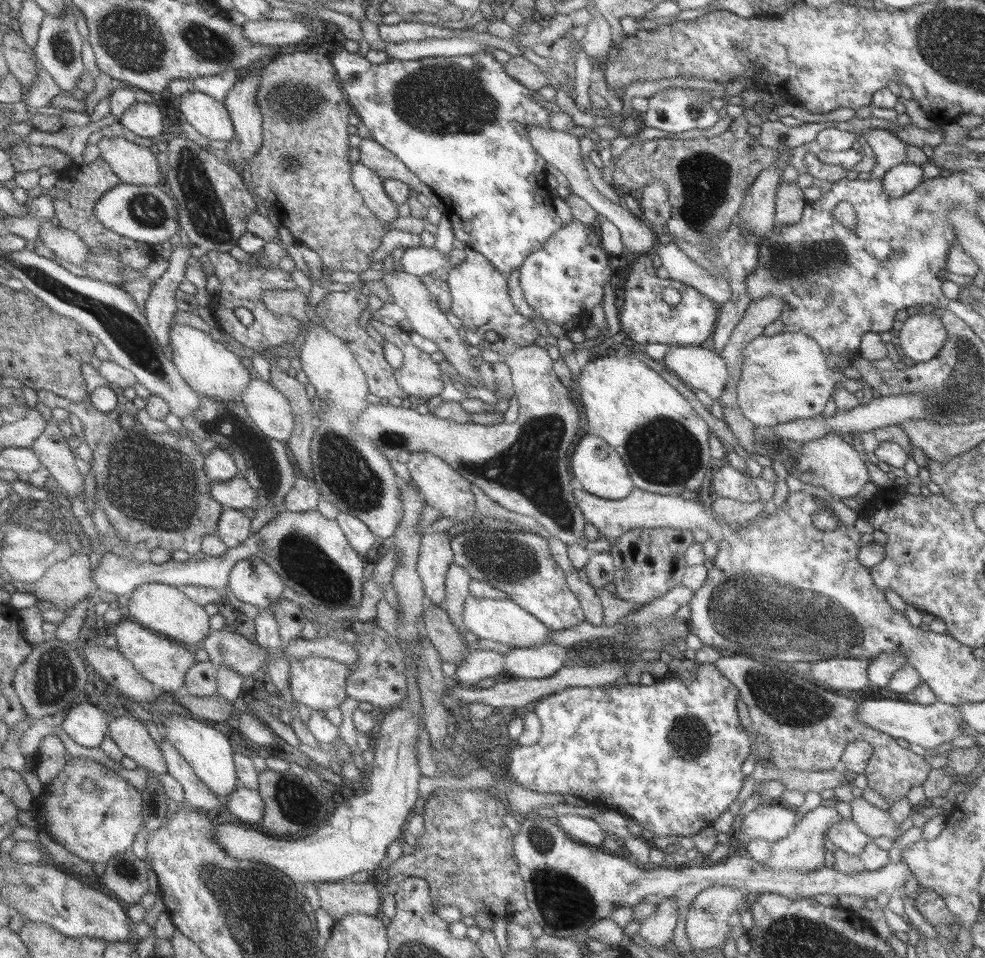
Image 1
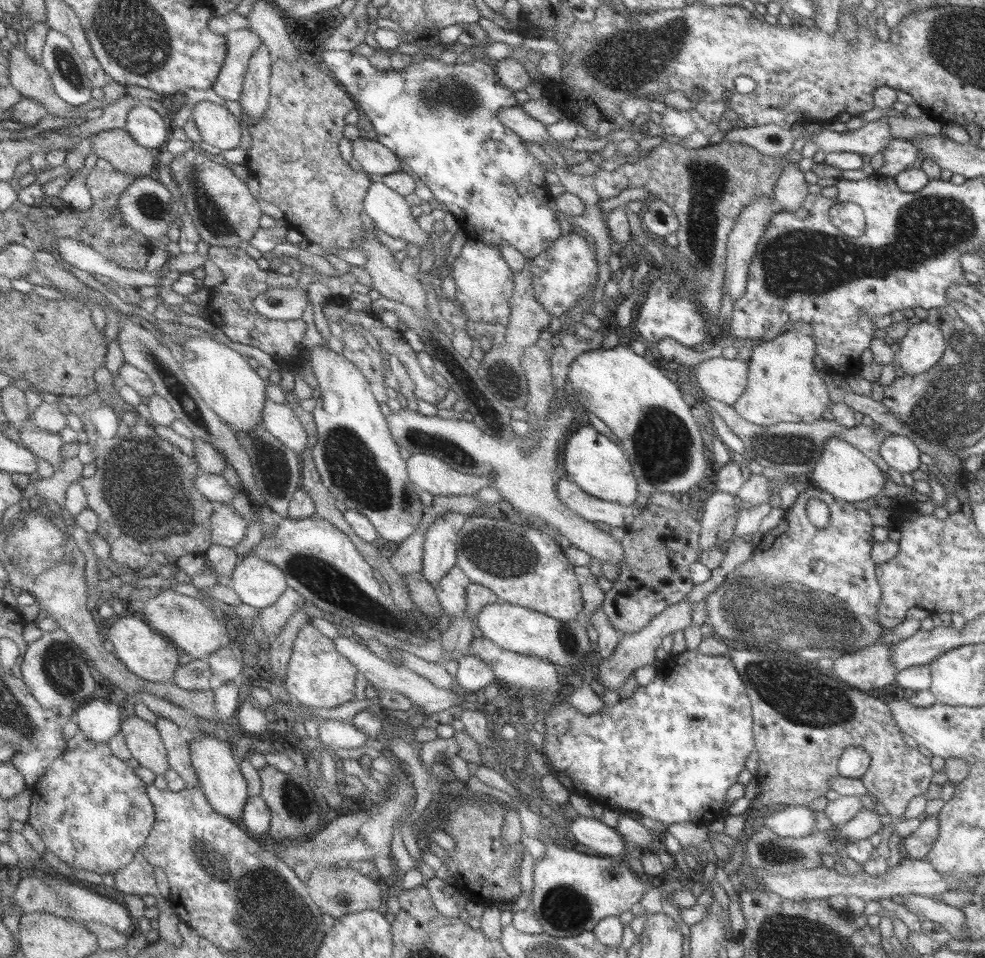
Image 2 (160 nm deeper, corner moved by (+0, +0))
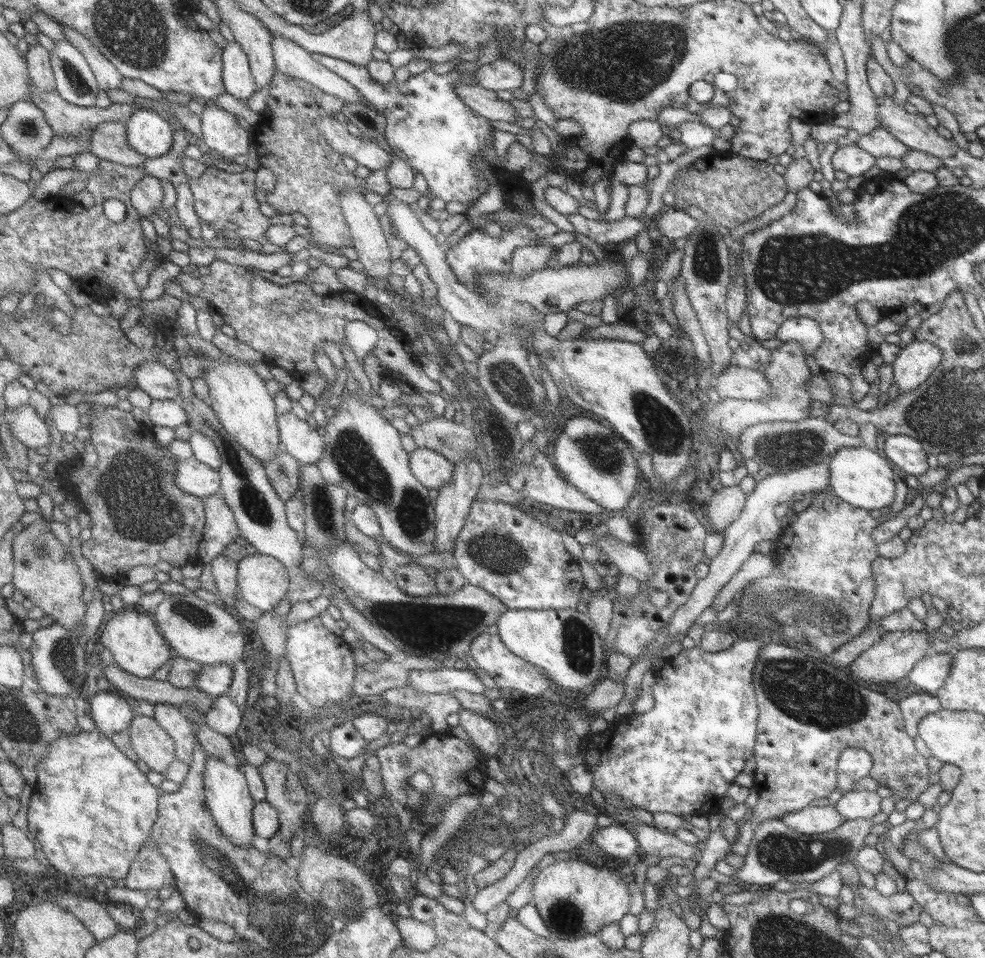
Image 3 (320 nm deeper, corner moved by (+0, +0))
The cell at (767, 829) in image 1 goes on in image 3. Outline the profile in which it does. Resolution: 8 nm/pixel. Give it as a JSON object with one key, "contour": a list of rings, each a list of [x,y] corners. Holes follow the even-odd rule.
{"contour":[[[807,805],[801,810],[783,814],[779,818],[779,822],[793,832],[809,836],[829,832],[843,824],[844,820],[834,809],[834,805]]]}

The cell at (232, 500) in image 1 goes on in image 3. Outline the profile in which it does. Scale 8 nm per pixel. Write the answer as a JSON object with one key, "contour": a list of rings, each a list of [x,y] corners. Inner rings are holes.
{"contour":[[[194,456],[179,460],[176,466],[177,487],[195,497],[209,498],[221,494],[222,479],[220,471],[199,462]]]}

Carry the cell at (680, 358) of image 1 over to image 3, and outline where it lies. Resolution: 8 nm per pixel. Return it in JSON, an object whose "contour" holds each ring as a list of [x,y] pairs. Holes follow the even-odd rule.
{"contour":[[[731,364],[715,377],[714,388],[720,399],[761,402],[771,397],[771,388],[761,372]]]}

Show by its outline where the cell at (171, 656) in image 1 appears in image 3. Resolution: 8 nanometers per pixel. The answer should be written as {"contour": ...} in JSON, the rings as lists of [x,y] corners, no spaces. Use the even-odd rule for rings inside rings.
{"contour":[[[126,608],[114,613],[113,617],[107,620],[99,639],[99,647],[109,652],[123,670],[141,678],[151,678],[163,664],[171,660],[171,654],[175,654],[171,652],[159,629],[155,624],[155,618],[147,616],[147,613],[138,608]]]}

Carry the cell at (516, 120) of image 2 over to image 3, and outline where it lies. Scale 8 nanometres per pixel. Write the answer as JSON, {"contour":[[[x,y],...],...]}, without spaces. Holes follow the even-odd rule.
{"contour":[[[459,83],[456,86],[456,93],[471,110],[489,120],[510,123],[516,118],[521,119],[510,101],[497,98],[497,94],[492,90],[473,83]]]}

